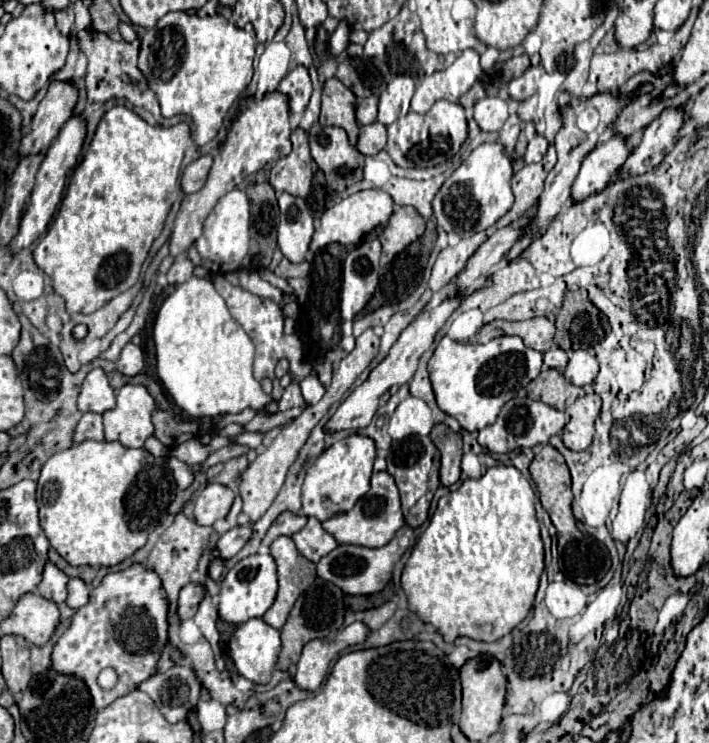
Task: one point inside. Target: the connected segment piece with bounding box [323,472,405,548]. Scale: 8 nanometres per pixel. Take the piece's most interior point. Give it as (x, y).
(374, 520)

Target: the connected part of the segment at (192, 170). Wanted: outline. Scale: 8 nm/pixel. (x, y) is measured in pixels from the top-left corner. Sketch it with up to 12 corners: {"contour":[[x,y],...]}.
{"contour":[[199,156],[181,176],[185,194],[197,192],[209,174],[213,156]]}

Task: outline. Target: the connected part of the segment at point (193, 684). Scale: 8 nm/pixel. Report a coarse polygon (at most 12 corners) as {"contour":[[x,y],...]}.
{"contour":[[189,666],[139,684],[167,722],[195,708],[201,684]]}

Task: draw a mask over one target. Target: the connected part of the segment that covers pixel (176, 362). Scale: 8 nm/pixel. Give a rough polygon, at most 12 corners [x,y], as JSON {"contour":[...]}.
{"contour":[[205,278],[161,304],[157,376],[193,418],[261,410],[255,346]]}

